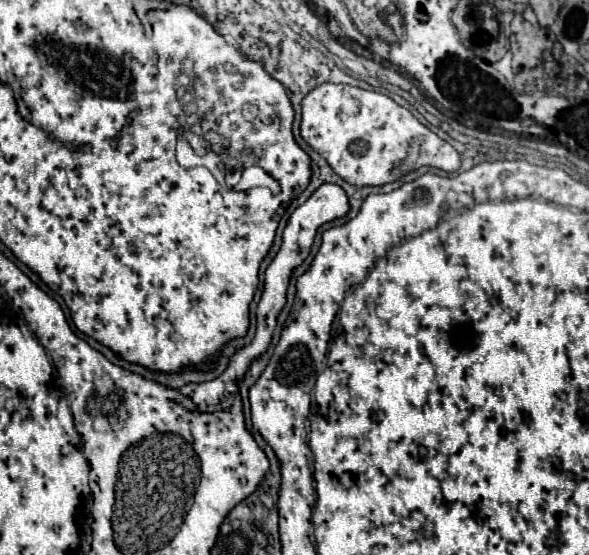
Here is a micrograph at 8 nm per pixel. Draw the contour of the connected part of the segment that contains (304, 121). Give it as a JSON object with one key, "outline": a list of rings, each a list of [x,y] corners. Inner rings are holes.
{"outline":[[[325,82],[313,88],[301,100],[301,136],[315,152],[327,160],[337,176],[353,186],[383,186],[421,166],[435,166],[445,172],[457,172],[461,166],[459,152],[427,126],[423,126],[407,108],[399,106],[381,92],[355,88],[349,84]]]}

